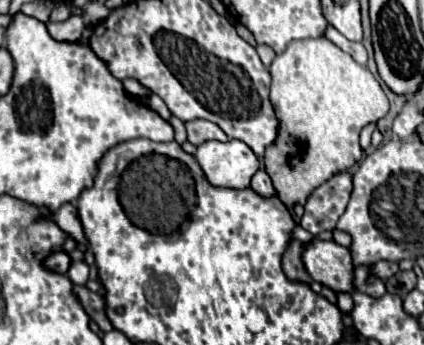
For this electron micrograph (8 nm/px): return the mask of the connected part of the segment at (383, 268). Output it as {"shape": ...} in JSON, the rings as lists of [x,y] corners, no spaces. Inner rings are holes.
{"shape":[[[376,262],[374,268],[372,268],[372,274],[380,276],[382,280],[386,280],[386,278],[394,276],[398,270],[400,270],[400,268],[398,268],[398,264],[394,264],[394,262]]]}

